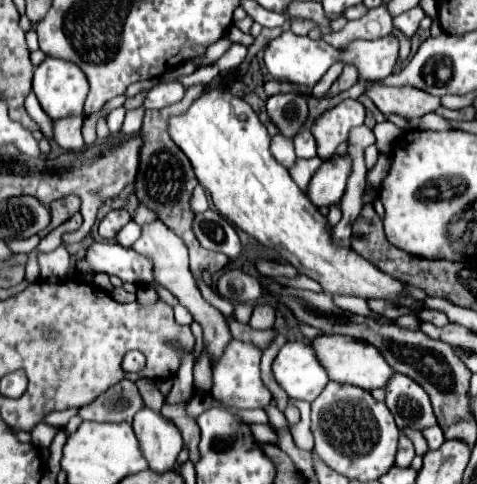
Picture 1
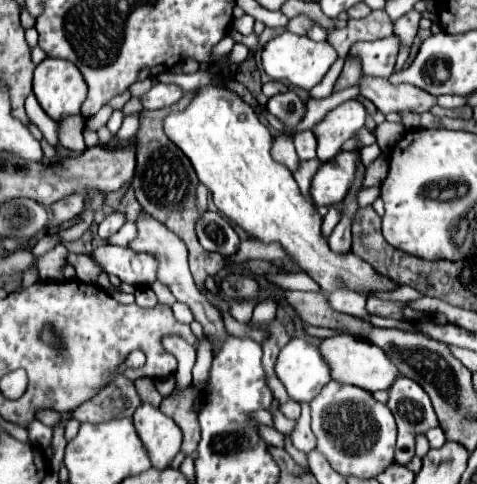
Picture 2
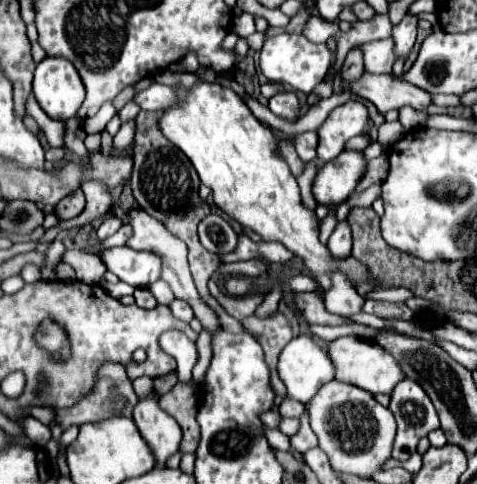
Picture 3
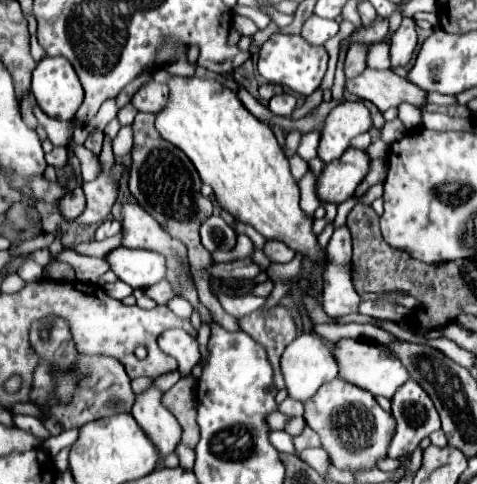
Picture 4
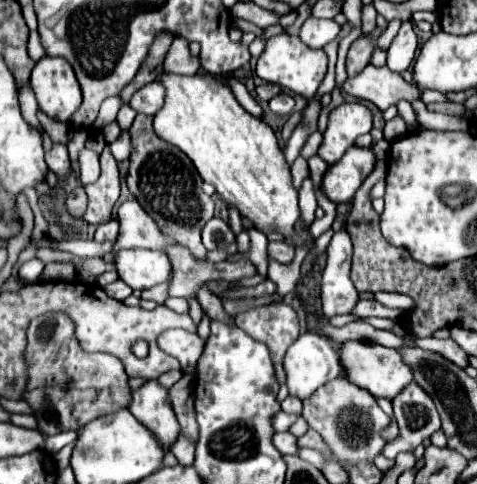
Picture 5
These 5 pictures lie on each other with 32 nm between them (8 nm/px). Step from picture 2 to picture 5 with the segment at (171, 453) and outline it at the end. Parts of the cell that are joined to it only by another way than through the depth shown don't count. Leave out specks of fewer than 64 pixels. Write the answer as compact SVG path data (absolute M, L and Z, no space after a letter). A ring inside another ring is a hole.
M146 380L140 388L132 390L128 410L146 428L152 428L152 432L160 436L160 442L164 442L166 450L170 448L180 432L180 424L172 410L168 388L164 388L158 380Z

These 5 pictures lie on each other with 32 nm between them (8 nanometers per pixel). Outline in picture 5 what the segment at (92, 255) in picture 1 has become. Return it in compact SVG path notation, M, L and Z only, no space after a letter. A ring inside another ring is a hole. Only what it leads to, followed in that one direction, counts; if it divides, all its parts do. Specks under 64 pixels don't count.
M128 250L118 252L114 262L120 280L132 290L148 290L172 278L172 264L164 252L158 250Z

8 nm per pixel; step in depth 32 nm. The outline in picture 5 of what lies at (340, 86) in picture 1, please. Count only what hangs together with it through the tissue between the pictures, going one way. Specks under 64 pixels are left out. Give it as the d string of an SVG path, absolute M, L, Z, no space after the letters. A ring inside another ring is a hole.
M360 36L358 40L354 40L350 50L348 50L348 58L346 58L346 72L348 72L348 76L354 76L364 66L368 66L374 50L376 50L376 40L374 38Z

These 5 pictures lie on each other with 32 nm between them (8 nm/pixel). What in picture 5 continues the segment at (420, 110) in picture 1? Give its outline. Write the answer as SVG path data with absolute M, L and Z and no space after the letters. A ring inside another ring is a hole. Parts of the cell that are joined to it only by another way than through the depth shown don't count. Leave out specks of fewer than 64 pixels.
M368 64L360 74L348 78L342 90L354 98L376 104L382 112L388 106L394 106L402 98L408 102L412 102L414 98L420 98L420 90L404 82L400 74L388 70L386 66L376 68L372 64Z

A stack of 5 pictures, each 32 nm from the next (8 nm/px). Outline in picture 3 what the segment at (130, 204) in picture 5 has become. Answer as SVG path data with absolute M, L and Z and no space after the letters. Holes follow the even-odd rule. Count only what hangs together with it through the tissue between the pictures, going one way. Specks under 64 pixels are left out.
M130 208L130 210L126 210L126 218L128 218L126 224L132 228L132 236L128 238L126 246L134 248L134 250L150 250L150 252L156 252L158 256L162 256L162 260L164 260L164 276L162 276L162 280L166 280L170 284L170 288L174 290L174 296L180 298L180 300L186 300L192 306L196 318L202 322L202 326L206 330L212 332L212 328L218 328L220 322L218 322L216 314L202 302L202 298L198 296L196 286L192 282L188 260L186 260L186 244L182 240L176 240L176 236L172 236L164 228L164 224L160 224L156 218L148 216L142 208Z

